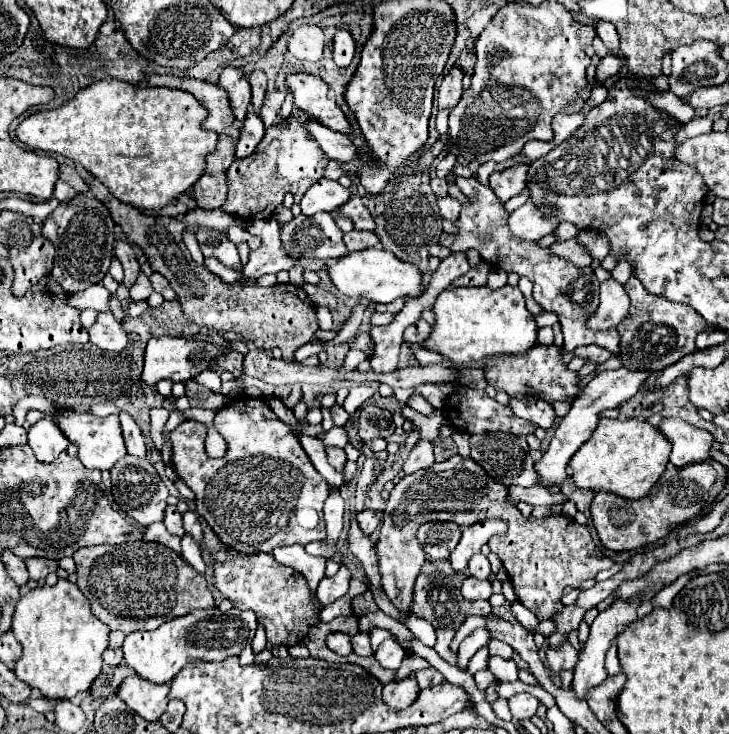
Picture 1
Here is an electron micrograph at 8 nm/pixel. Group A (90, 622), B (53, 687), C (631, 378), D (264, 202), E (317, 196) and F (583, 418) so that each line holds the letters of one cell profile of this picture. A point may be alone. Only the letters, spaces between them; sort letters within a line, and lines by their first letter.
A B
C F
D
E

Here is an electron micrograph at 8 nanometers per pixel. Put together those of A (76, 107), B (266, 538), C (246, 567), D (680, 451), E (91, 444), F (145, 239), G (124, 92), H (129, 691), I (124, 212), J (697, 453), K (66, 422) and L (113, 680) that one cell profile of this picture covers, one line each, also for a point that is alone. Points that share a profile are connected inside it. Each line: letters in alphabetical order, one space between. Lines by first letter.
A G
B
C
D J
E K
F I
H
L

